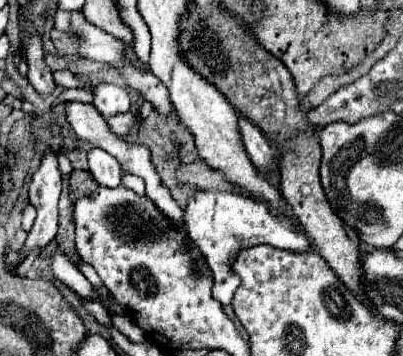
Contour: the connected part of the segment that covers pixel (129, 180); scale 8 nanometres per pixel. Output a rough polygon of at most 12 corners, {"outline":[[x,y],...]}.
{"outline":[[133,174],[123,176],[123,184],[145,196],[143,178]]}

